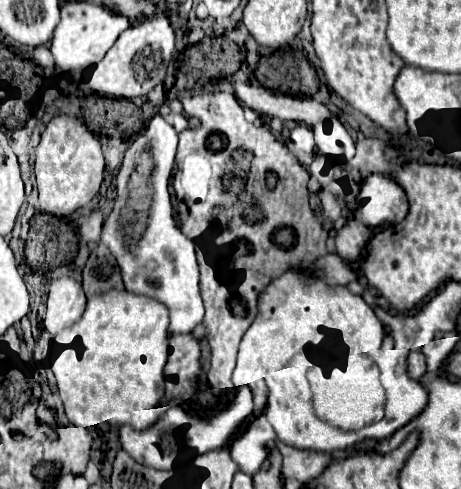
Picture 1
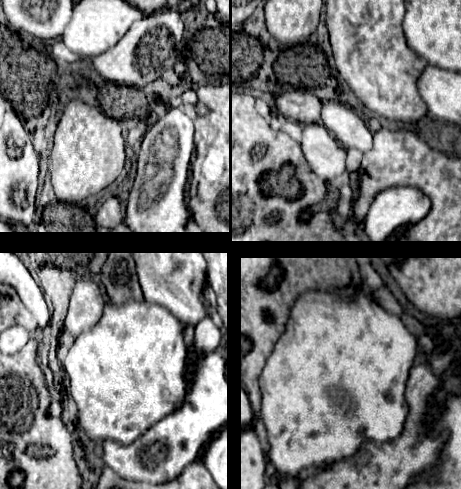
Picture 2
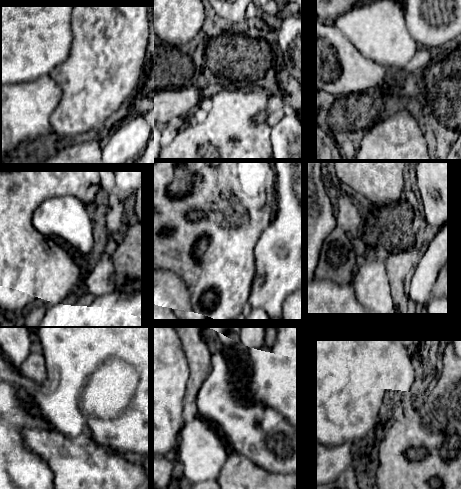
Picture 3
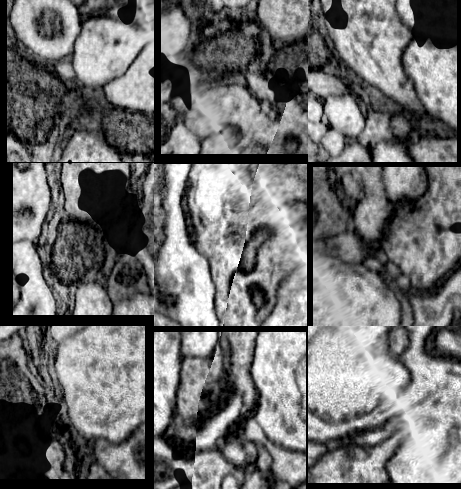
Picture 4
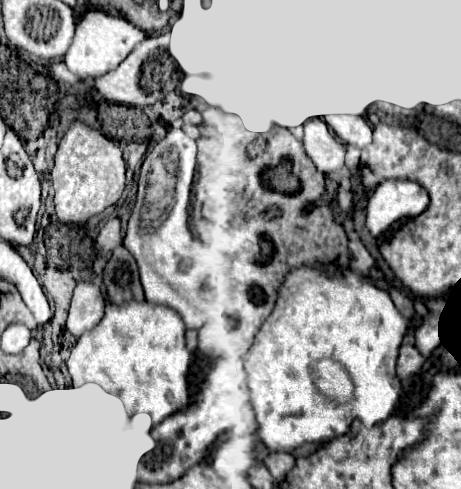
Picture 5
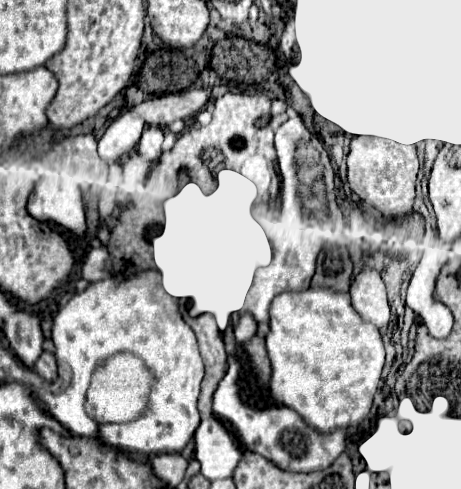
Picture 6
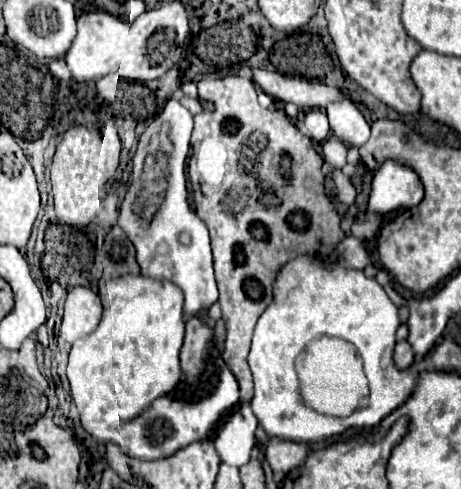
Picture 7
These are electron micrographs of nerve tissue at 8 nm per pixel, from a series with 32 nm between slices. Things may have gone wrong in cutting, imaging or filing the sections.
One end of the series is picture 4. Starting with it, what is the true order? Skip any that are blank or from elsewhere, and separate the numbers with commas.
4, 1, 7, 6, 3, 5, 2

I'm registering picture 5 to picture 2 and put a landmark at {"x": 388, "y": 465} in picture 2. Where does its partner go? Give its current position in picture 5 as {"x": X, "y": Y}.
{"x": 378, "y": 443}

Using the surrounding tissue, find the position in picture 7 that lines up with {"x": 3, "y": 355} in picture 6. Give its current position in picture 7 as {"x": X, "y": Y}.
{"x": 449, "y": 343}

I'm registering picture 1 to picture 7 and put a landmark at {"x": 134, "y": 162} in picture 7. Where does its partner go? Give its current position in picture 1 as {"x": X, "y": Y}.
{"x": 119, "y": 180}

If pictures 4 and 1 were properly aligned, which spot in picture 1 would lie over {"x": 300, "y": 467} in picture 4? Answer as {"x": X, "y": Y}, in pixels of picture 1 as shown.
{"x": 310, "y": 465}

